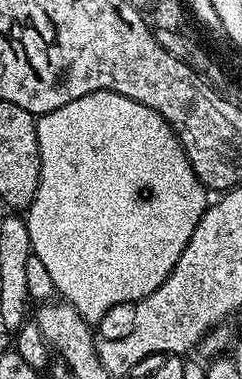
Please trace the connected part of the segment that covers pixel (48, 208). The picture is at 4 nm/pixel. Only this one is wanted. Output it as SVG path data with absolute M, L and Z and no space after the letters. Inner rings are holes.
M116 92L85 94L81 98L77 98L77 102L69 102L57 110L38 117L35 129L39 147L39 185L30 208L25 212L31 239L31 251L41 258L42 264L49 270L49 275L55 283L56 293L66 303L75 307L81 318L95 326L98 325L101 318L105 318L105 314L109 310L113 310L113 306L133 304L149 294L153 294L153 290L157 290L157 286L161 286L161 282L165 282L165 278L169 278L169 274L173 270L173 266L177 266L189 238L193 238L193 230L197 230L197 222L201 222L204 212L209 207L209 199L207 200L209 192L197 178L181 142L176 138L175 131L171 129L167 119L157 110L153 110L133 98L125 98Z

